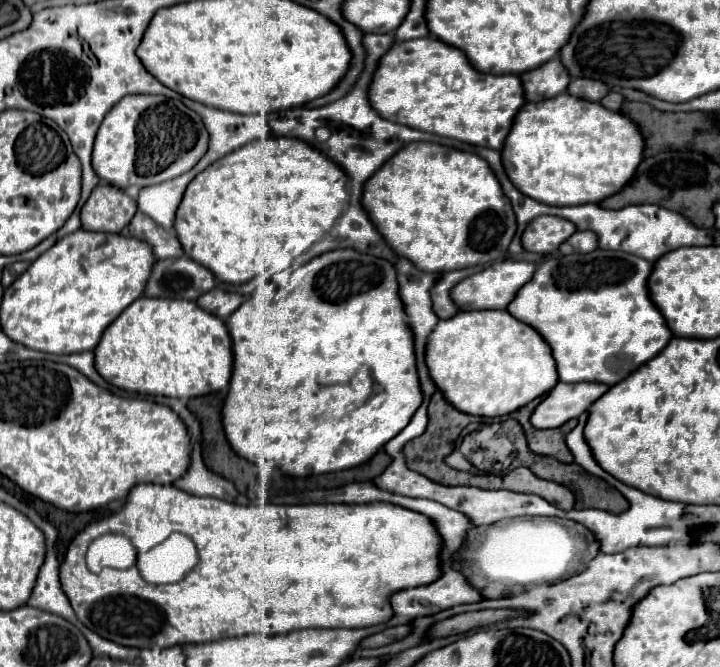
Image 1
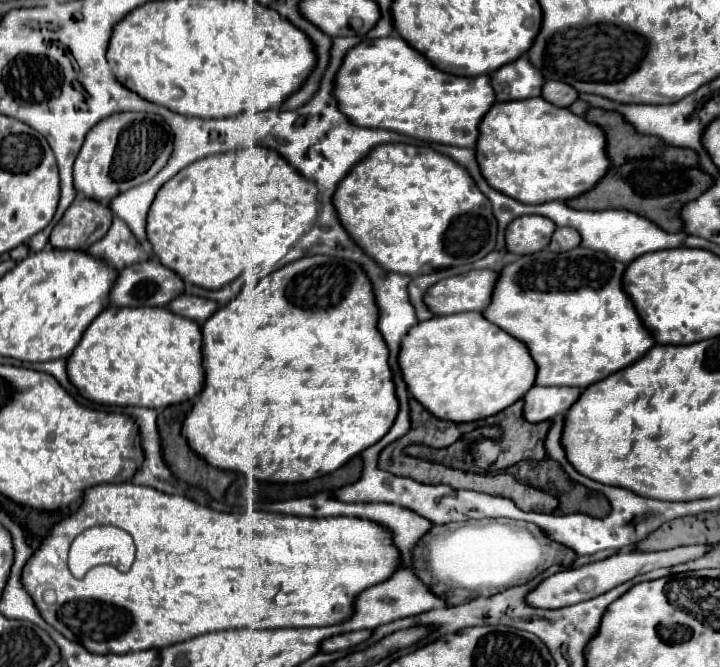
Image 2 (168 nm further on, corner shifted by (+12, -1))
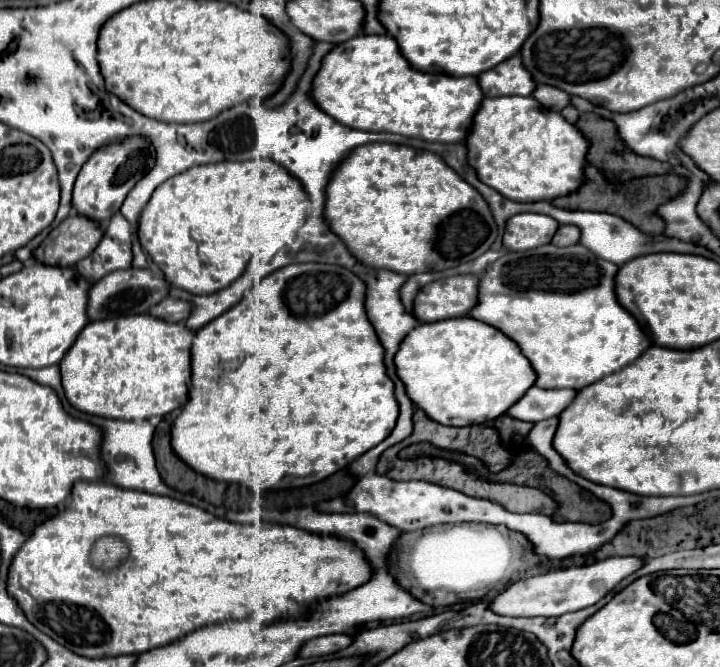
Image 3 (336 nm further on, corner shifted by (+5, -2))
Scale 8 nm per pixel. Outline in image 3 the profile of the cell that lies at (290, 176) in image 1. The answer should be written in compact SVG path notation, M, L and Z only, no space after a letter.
M251 159L251 161L223 161L223 163L215 163L215 165L199 165L199 167L191 167L171 179L167 179L165 183L161 183L151 199L147 201L147 207L141 211L139 217L139 227L137 227L137 235L139 235L139 243L143 247L143 251L151 257L151 261L163 271L163 277L167 283L189 291L193 295L211 295L215 291L225 289L227 285L231 285L239 275L243 275L249 259L259 259L259 261L269 261L277 251L287 251L297 229L303 225L307 213L311 211L311 201L307 197L307 193L303 191L303 187L299 185L297 179L293 179L287 171L283 171L283 167L279 167L273 161L263 161L263 159Z

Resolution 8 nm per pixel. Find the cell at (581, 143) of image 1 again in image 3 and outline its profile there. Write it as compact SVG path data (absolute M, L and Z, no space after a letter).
M499 97L483 101L483 107L475 113L475 123L471 127L471 135L467 135L467 161L495 191L511 201L551 201L555 197L563 197L583 183L583 167L587 153L587 139L581 131L567 123L561 113L547 111L533 97Z

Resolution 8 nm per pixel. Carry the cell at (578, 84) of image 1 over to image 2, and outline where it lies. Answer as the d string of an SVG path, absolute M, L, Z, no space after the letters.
M548 80L542 88L542 98L552 102L554 106L560 106L560 108L568 108L572 106L572 102L578 98L578 92L564 84L564 82L556 82L556 80Z

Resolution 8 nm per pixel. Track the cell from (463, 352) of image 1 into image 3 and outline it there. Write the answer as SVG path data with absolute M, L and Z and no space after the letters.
M471 317L419 323L399 345L399 351L395 355L395 367L399 379L405 385L407 397L417 407L421 407L429 419L451 427L465 427L497 419L513 403L517 403L535 383L535 371L531 369L531 363L521 353L517 343L503 335L499 329Z

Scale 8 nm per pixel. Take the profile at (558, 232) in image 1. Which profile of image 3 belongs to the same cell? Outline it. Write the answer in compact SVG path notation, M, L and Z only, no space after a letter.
M523 213L513 215L505 223L503 247L509 251L529 251L541 245L551 243L559 223L547 215L539 213Z

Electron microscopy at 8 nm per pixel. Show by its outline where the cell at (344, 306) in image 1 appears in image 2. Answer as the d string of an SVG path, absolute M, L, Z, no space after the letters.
M306 256L262 278L254 288L242 288L242 292L234 300L218 308L202 326L206 380L200 400L194 404L192 412L184 420L184 434L190 446L202 458L208 458L206 462L210 462L216 468L244 472L246 476L264 482L306 482L344 466L352 456L360 454L362 450L378 442L390 430L400 410L392 382L392 368L388 364L388 346L384 346L384 338L380 338L376 318L378 318L376 298L372 294L368 274L364 274L364 268L352 260L332 256Z

